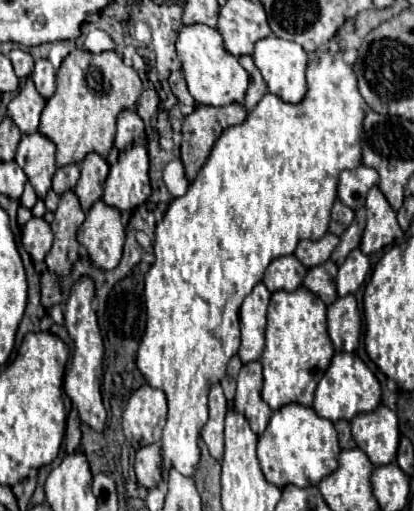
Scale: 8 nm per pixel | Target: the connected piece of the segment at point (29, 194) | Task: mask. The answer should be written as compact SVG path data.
M27 182L20 198L20 204L28 209L32 209L35 203L37 202L37 199L37 195L32 185Z

